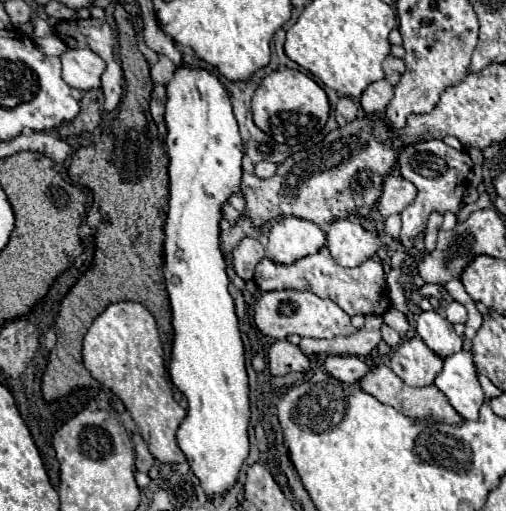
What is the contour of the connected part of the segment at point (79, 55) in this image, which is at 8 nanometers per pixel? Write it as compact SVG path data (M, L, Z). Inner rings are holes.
M69 48L61 56L63 80L77 90L91 90L101 86L101 74L105 72L105 60L93 50Z

